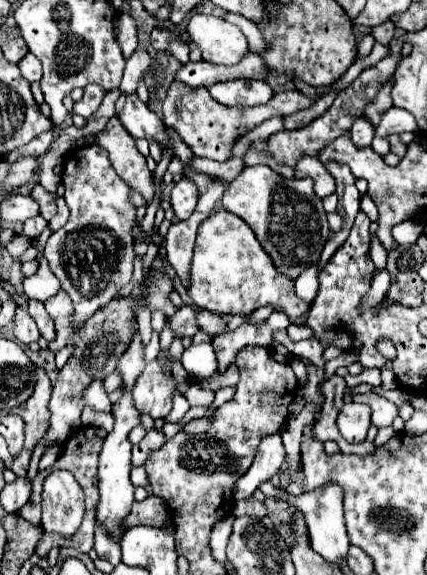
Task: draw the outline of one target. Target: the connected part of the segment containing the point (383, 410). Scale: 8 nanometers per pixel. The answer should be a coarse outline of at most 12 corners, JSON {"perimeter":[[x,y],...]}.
{"perimeter":[[373,394],[353,396],[373,410],[377,428],[391,426],[399,414],[393,402]]}

